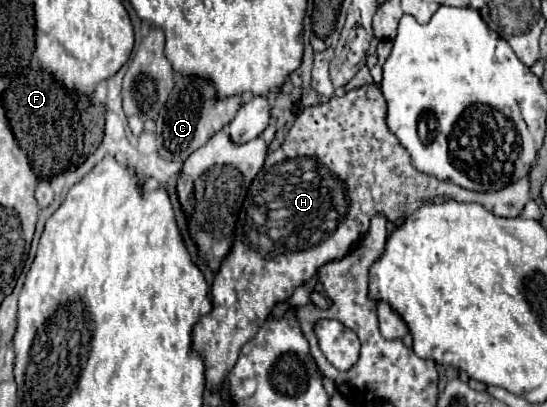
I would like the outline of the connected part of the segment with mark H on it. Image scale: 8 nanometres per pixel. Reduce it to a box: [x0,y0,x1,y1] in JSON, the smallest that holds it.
[192,85,530,389]

